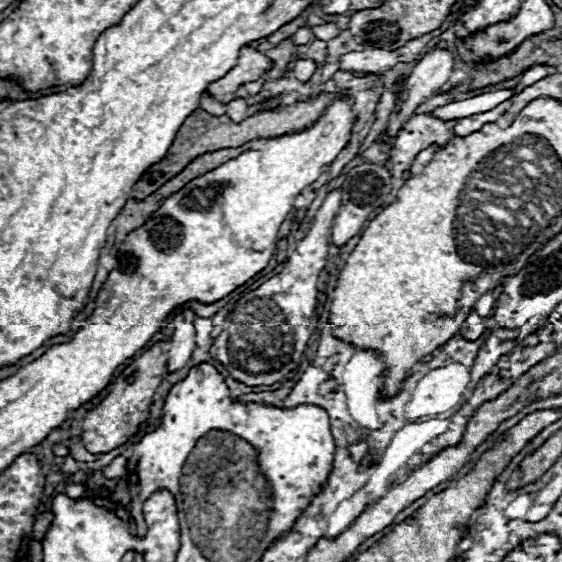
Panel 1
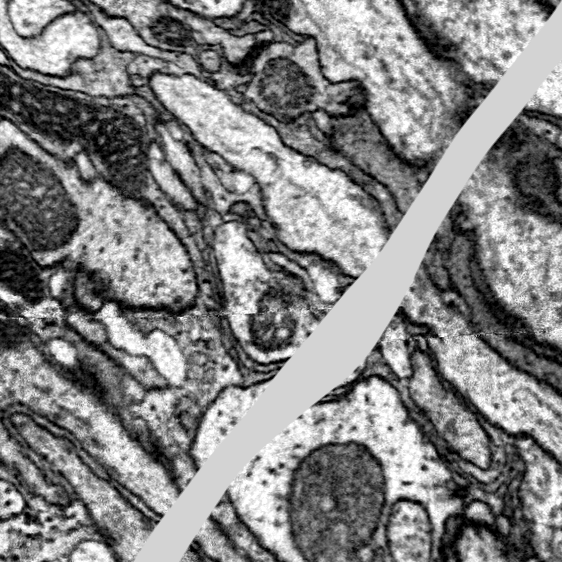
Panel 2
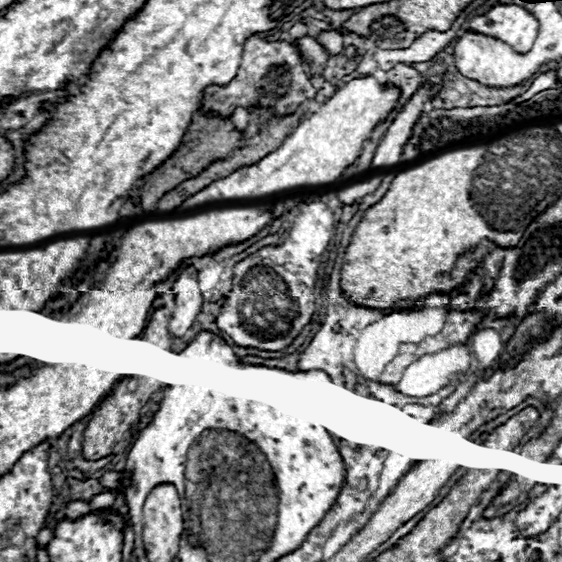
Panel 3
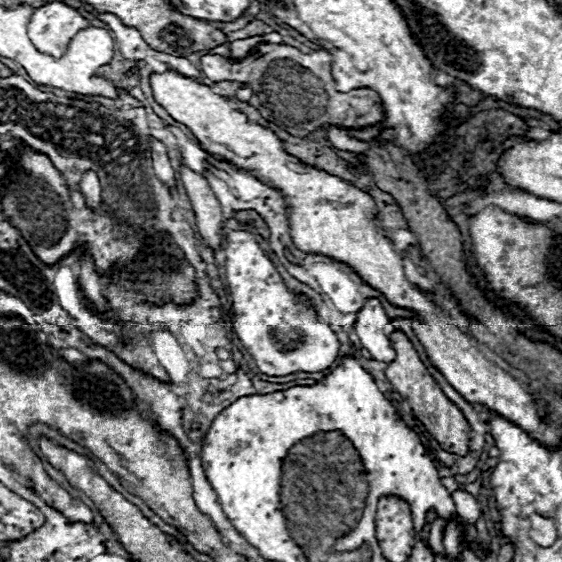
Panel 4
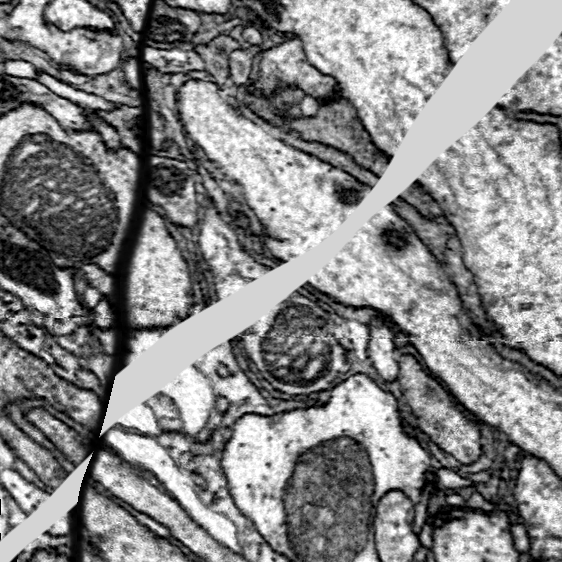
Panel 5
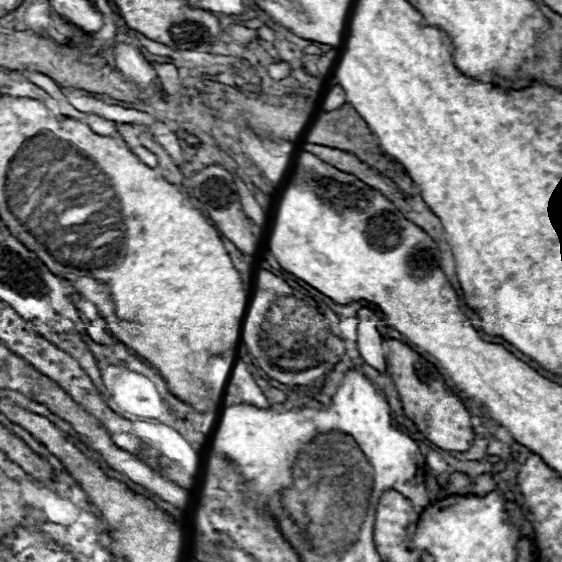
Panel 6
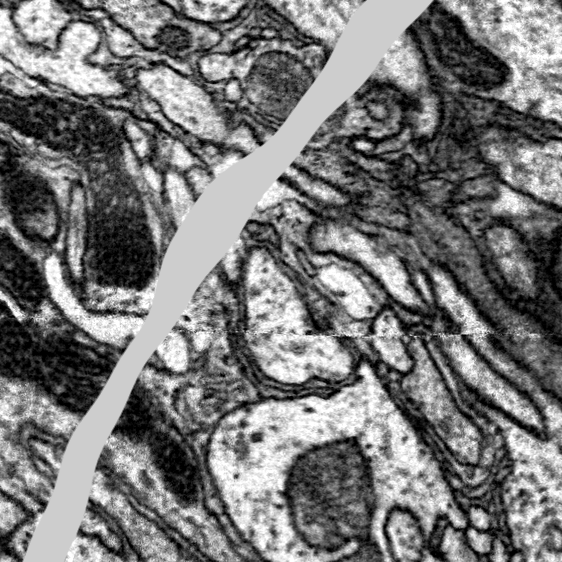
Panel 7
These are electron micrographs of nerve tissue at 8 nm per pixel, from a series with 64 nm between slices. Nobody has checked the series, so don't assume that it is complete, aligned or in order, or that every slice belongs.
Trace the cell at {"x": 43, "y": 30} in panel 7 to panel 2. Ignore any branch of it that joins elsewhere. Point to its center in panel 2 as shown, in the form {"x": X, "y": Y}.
{"x": 30, "y": 10}

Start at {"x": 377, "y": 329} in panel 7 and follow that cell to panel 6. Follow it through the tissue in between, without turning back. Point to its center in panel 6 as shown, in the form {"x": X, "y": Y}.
{"x": 370, "y": 340}

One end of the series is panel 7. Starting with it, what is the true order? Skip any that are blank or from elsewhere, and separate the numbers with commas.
7, 4, 2, 3, 5, 1, 6

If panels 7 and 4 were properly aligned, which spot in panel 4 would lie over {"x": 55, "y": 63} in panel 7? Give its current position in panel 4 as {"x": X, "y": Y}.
{"x": 68, "y": 71}

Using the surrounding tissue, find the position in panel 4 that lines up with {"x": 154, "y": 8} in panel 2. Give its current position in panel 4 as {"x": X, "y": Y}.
{"x": 162, "y": 14}

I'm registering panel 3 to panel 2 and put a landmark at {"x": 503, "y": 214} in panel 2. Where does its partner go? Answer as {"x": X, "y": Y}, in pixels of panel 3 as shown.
{"x": 81, "y": 194}

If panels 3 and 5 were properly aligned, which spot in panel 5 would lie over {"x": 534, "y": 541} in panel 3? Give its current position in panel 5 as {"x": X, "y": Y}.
{"x": 52, "y": 545}

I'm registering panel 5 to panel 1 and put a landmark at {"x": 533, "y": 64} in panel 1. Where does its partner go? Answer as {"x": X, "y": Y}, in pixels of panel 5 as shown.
{"x": 37, "y": 63}

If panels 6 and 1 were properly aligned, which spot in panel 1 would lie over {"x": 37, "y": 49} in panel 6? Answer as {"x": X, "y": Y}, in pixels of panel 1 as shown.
{"x": 531, "y": 47}

